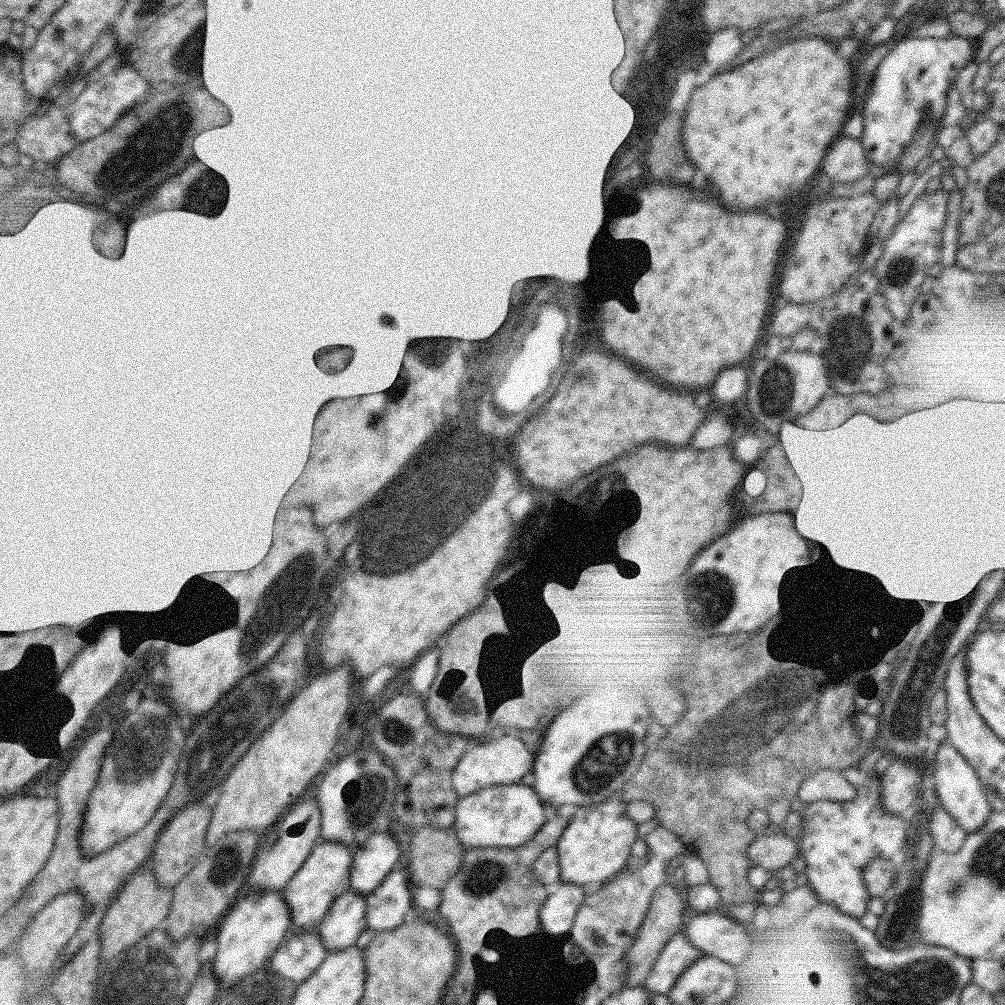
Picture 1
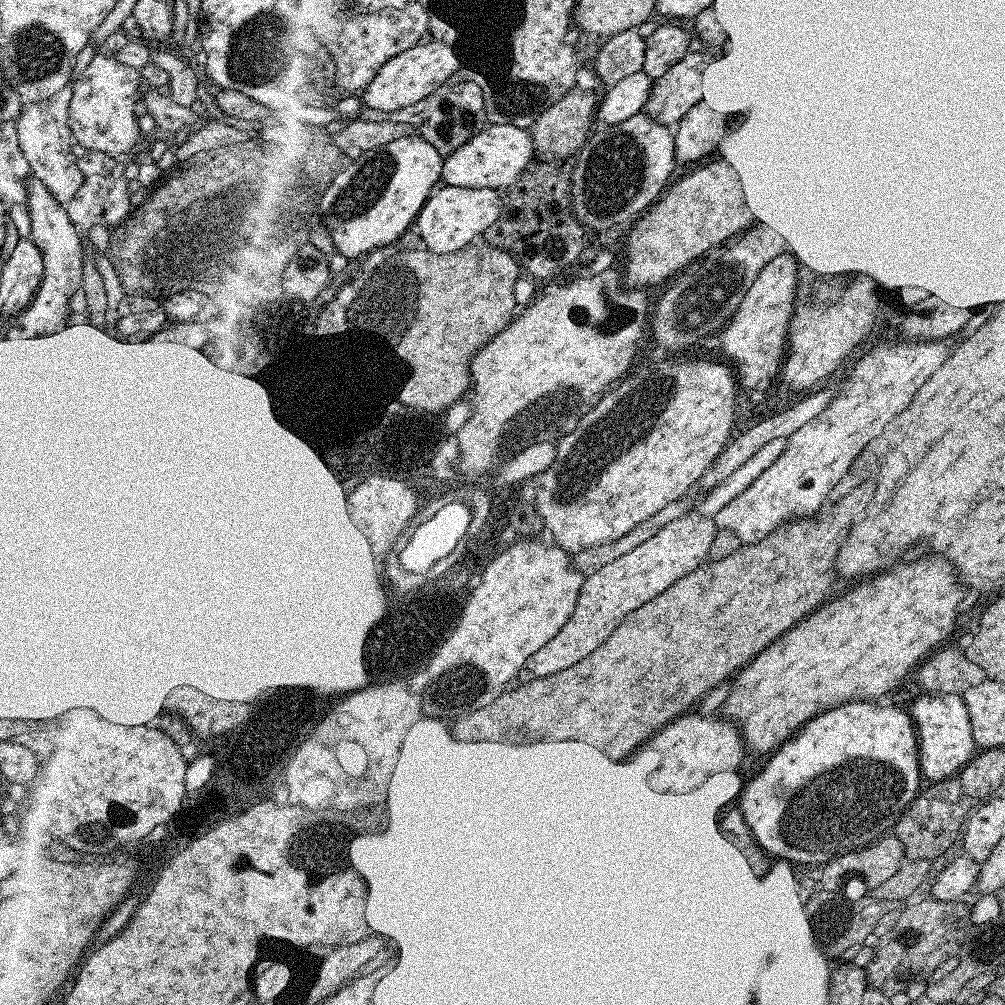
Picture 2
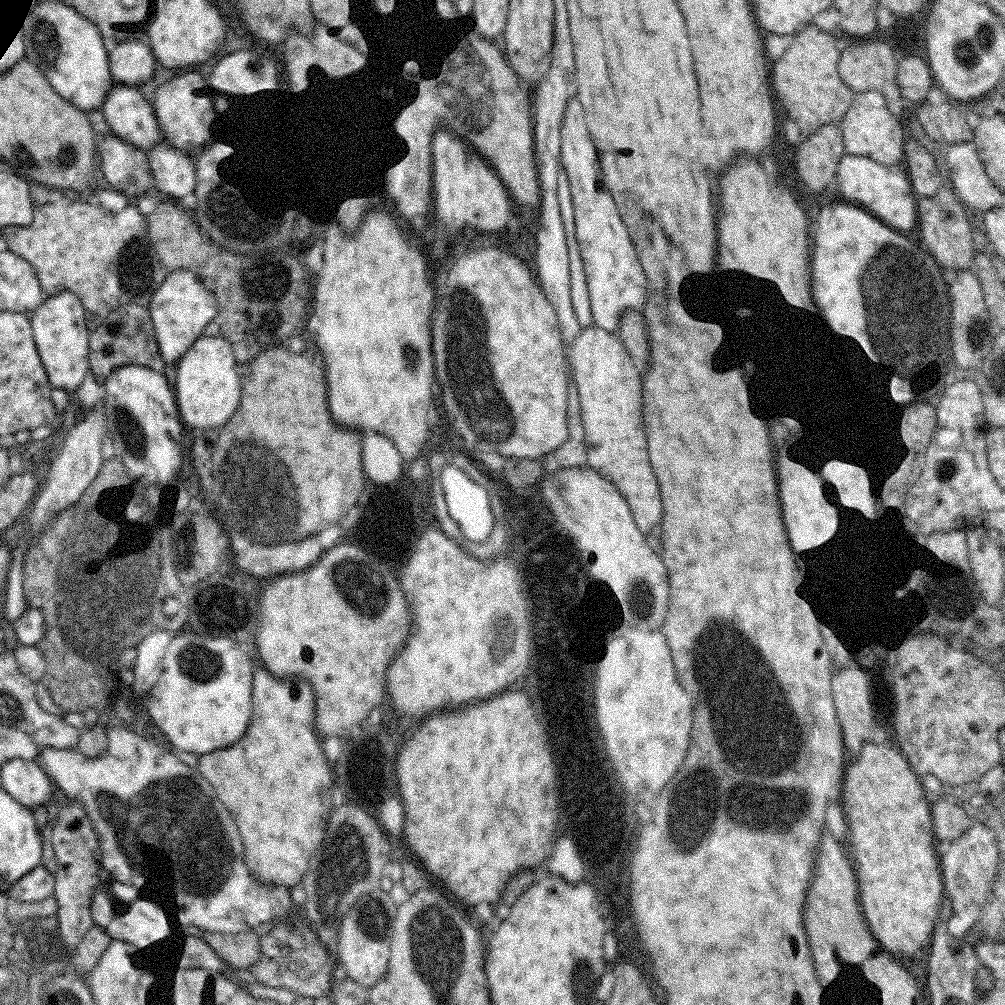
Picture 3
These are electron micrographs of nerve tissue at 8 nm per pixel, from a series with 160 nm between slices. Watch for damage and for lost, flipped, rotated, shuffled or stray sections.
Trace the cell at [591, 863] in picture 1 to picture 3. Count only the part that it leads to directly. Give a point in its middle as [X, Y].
[61, 336]

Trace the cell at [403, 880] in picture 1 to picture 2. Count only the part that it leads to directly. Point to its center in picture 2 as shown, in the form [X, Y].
[622, 56]

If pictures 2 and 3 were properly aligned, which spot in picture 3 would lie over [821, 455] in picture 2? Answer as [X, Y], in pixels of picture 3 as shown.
[582, 176]

